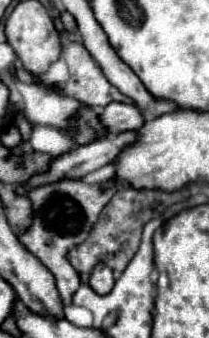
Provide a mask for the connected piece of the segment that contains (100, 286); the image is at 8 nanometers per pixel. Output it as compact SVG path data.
M99 262L99 264L93 268L93 272L91 272L89 284L91 284L91 288L93 288L97 294L109 294L109 292L111 292L111 286L115 284L113 270L111 270L107 264Z

